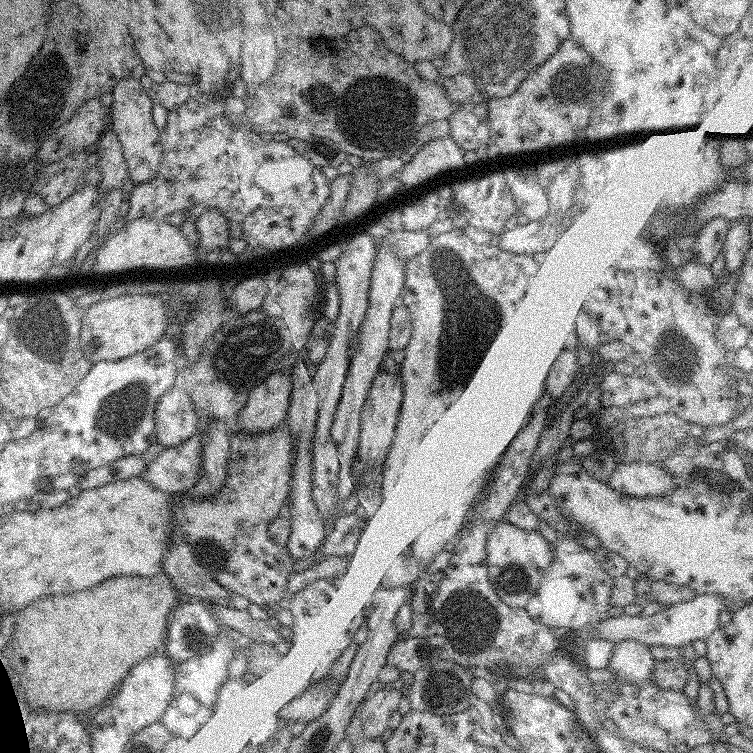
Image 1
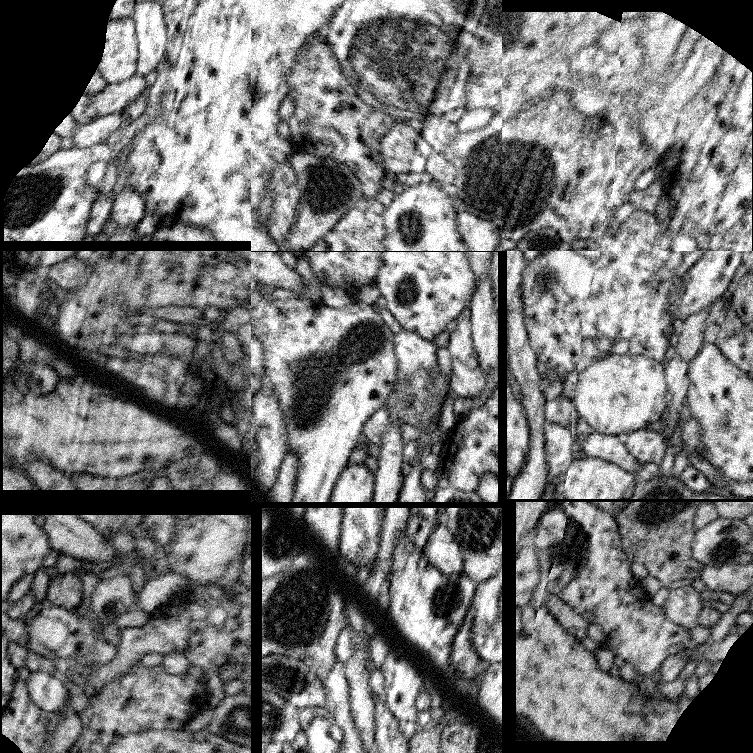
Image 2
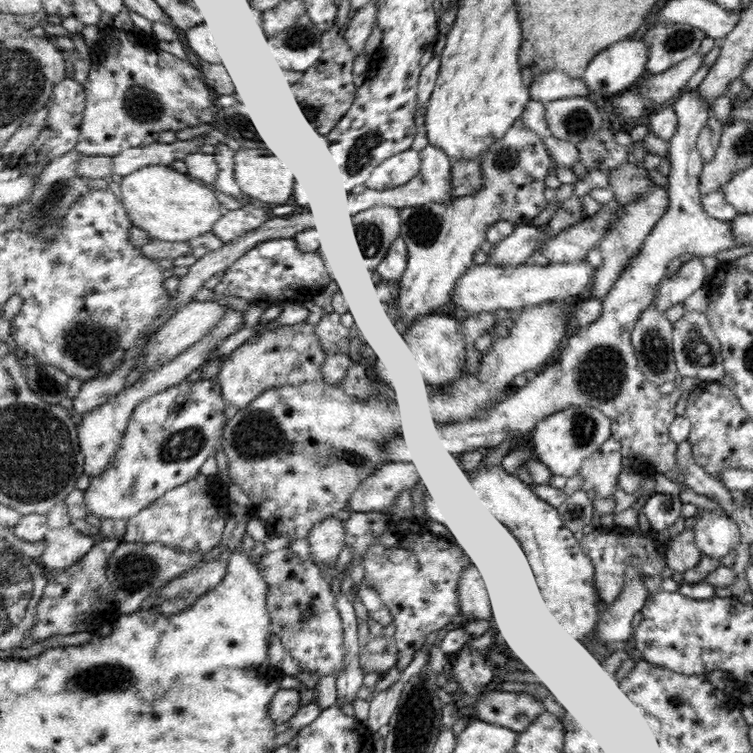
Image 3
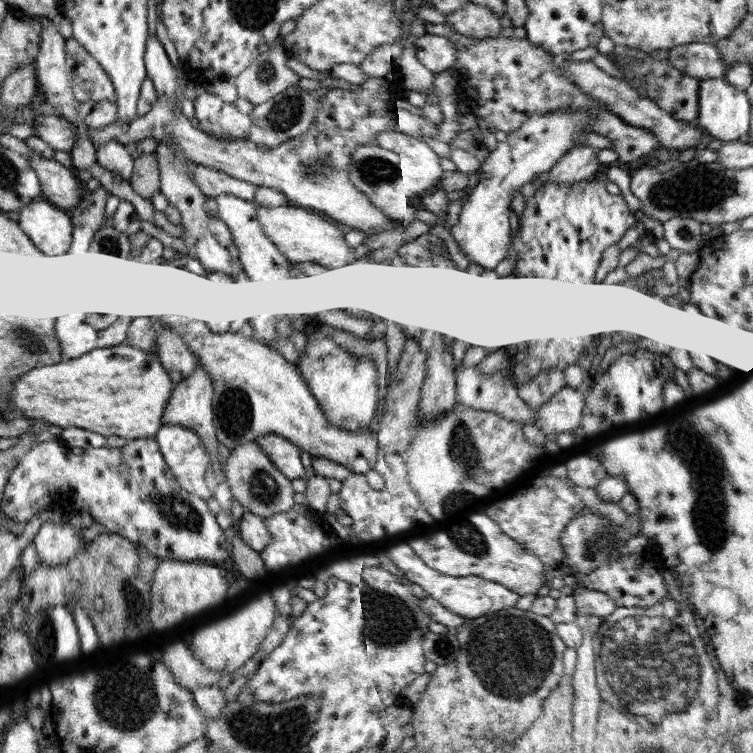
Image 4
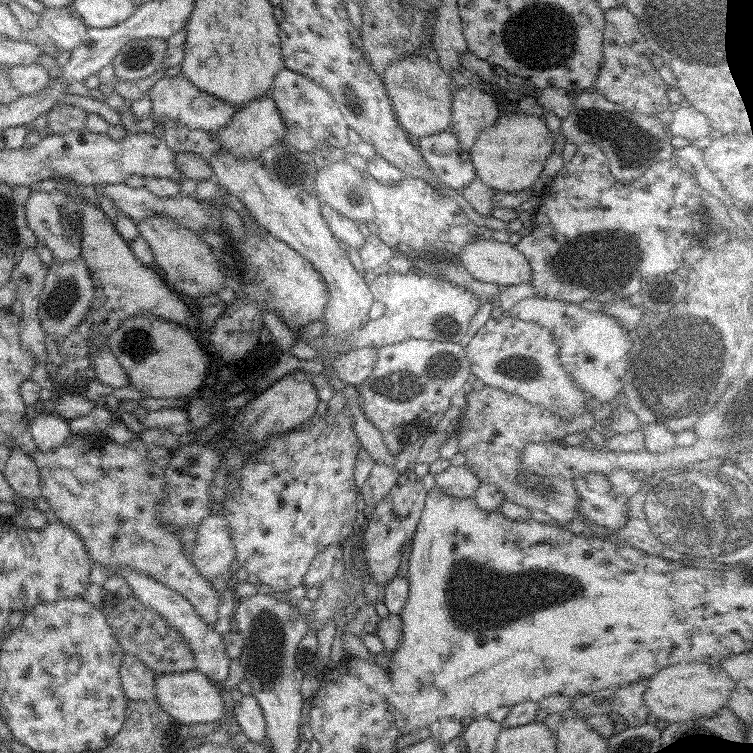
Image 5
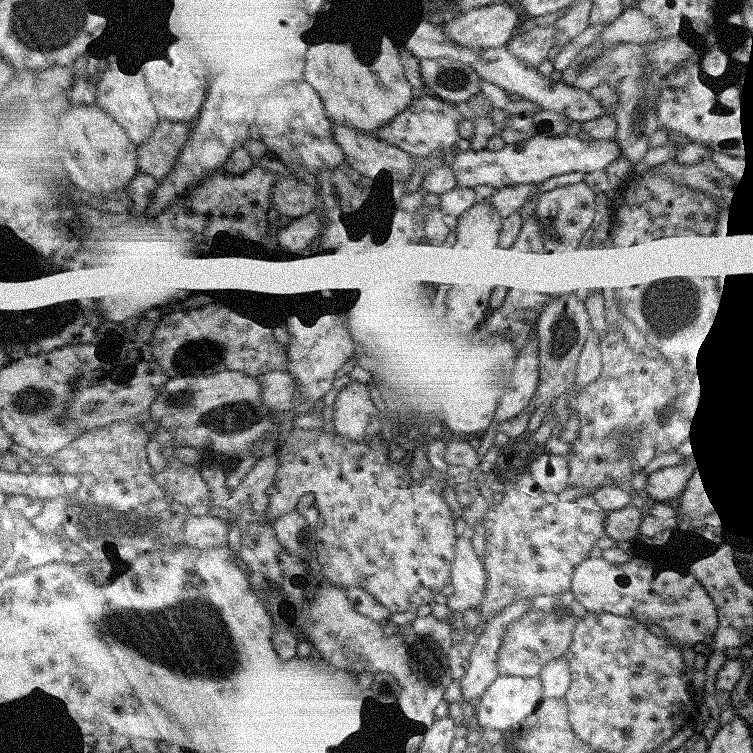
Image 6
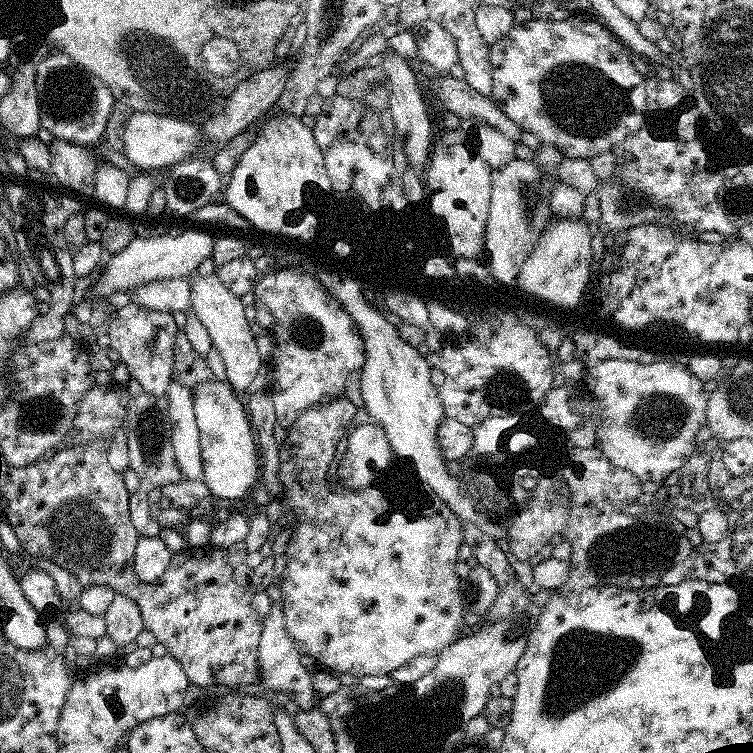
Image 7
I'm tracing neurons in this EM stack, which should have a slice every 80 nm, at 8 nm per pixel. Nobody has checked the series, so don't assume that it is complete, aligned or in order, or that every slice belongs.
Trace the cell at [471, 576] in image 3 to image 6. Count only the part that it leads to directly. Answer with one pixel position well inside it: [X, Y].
[470, 576]

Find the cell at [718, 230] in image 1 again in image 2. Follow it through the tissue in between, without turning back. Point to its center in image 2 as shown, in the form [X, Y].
[126, 212]

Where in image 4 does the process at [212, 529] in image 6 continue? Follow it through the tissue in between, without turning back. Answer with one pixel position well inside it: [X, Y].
[585, 469]

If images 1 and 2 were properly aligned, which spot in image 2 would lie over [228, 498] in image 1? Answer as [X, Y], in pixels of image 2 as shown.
[449, 654]

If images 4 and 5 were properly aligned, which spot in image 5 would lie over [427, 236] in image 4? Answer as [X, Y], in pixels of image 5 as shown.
[268, 356]

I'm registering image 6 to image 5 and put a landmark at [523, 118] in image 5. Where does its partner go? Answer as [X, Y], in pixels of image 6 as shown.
[74, 101]

